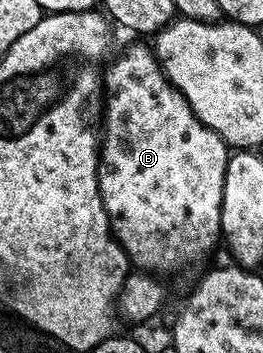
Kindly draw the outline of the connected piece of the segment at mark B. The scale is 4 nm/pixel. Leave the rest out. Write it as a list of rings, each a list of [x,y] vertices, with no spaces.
[[[149,44],[130,45],[122,54],[115,56],[104,69],[104,101],[106,97],[106,110],[102,113],[102,129],[100,125],[100,160],[98,163],[98,182],[100,183],[100,199],[104,199],[104,211],[108,211],[110,226],[114,232],[115,239],[122,244],[130,259],[131,266],[153,275],[163,275],[162,273],[174,273],[177,269],[186,269],[189,265],[194,265],[197,261],[202,261],[217,245],[220,245],[222,237],[222,192],[226,184],[224,175],[230,162],[231,150],[224,139],[216,135],[188,107],[188,101],[180,91],[164,75],[154,50]]]

